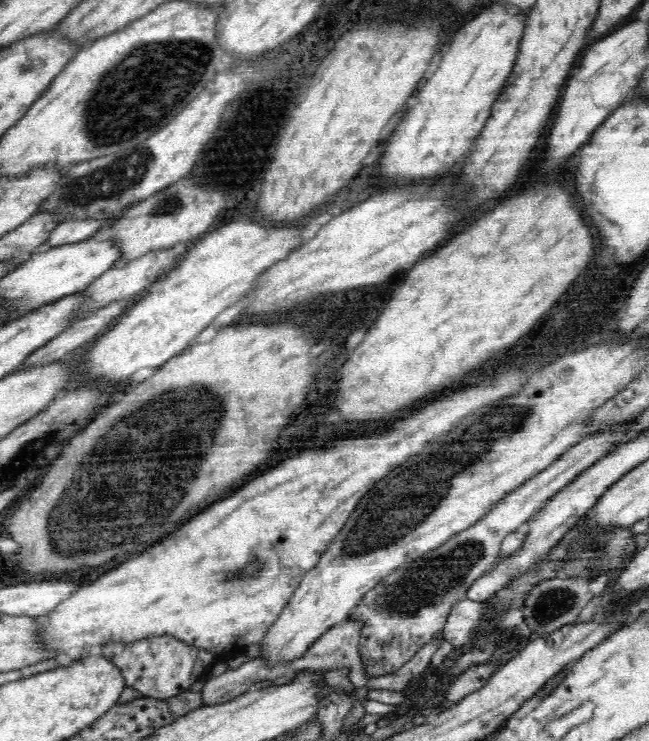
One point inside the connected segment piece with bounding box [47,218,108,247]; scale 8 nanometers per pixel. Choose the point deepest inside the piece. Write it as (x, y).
(71, 231)

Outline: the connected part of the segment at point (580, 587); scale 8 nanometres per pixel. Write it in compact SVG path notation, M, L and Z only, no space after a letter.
M560 578L546 579L534 585L526 595L521 606L525 622L533 632L546 632L550 634L566 623L576 622L578 614L595 597L588 589L588 578Z

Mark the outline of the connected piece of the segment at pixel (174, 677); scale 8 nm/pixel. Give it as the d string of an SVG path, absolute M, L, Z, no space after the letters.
M150 636L138 642L110 642L104 644L99 652L121 670L127 687L138 690L143 696L162 700L188 690L200 680L204 681L208 668L217 660L207 650L192 647L172 636Z

